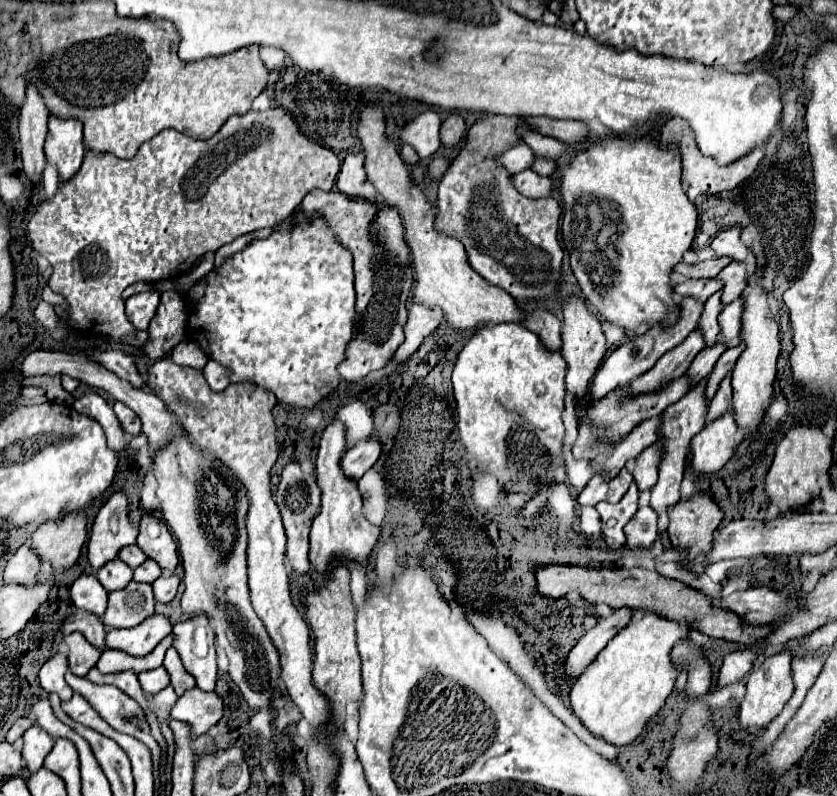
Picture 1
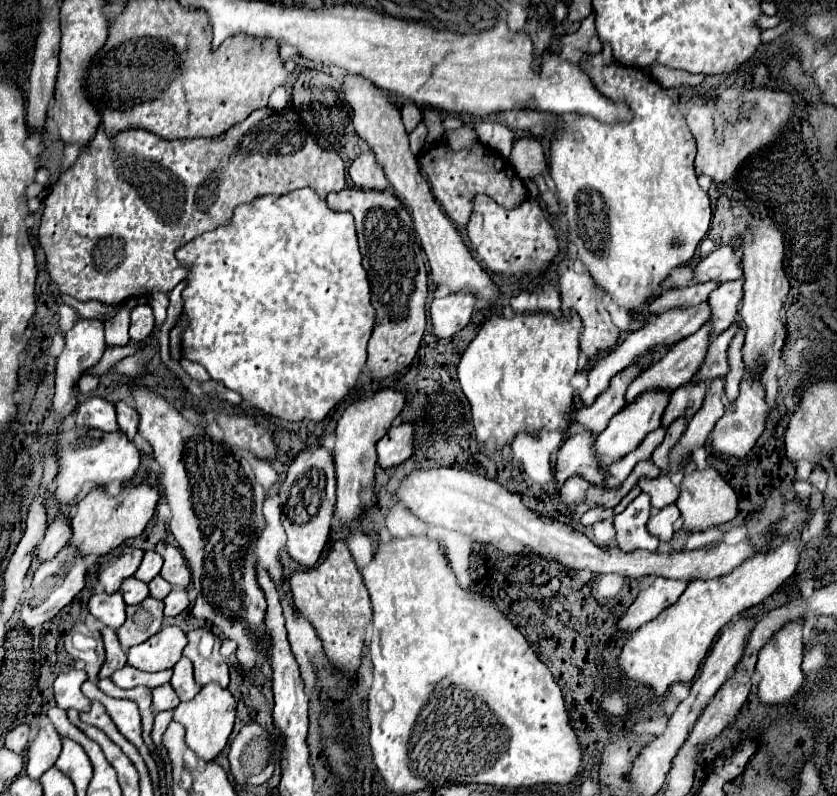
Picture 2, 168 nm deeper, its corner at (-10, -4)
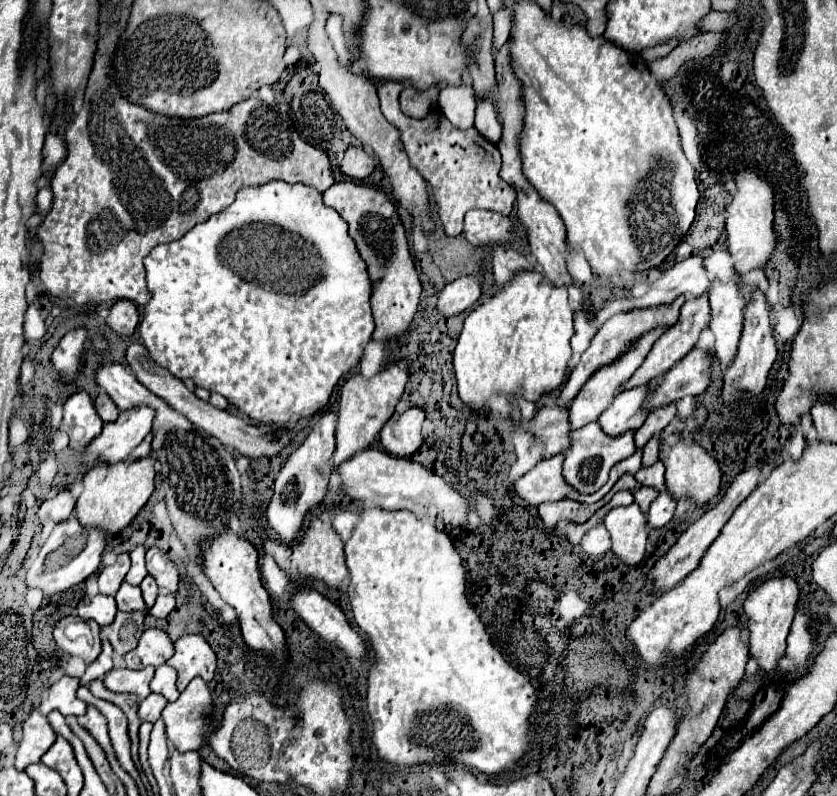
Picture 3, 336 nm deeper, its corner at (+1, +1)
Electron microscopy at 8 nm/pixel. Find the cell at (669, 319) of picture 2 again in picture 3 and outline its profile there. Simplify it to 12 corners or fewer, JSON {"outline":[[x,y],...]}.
{"outline":[[661,330],[645,334],[617,364],[587,380],[569,408],[571,430],[597,420]]}

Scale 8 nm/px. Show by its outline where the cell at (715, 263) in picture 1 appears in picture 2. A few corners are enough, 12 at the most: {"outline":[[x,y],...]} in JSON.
{"outline":[[718,281],[674,287],[650,303],[652,313],[706,301]]}

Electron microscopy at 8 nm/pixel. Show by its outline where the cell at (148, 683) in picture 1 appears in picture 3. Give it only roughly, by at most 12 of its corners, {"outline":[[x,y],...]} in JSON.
{"outline":[[149,694],[139,706],[143,722],[157,722],[167,706],[163,696]]}

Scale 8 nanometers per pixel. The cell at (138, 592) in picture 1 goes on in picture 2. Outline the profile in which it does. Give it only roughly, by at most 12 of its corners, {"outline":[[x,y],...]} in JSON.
{"outline":[[154,597],[126,607],[116,631],[122,649],[162,627],[164,603]]}

